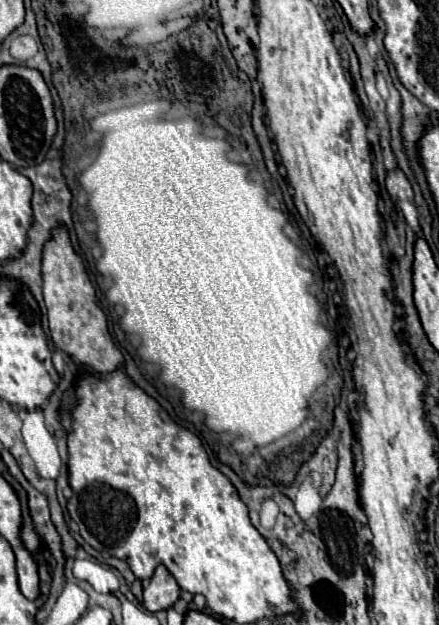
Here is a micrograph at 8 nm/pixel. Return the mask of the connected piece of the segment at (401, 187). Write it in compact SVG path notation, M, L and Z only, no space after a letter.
M394 169L394 171L386 173L386 189L388 189L392 201L396 201L396 199L408 199L408 201L412 201L414 199L412 185L408 183L406 175L402 173L402 169Z

